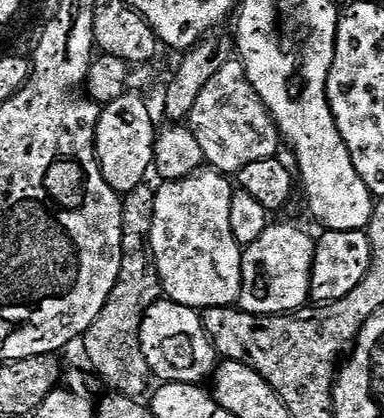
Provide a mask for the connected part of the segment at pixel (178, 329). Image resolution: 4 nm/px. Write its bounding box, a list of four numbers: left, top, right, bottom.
[139,299,219,385]

